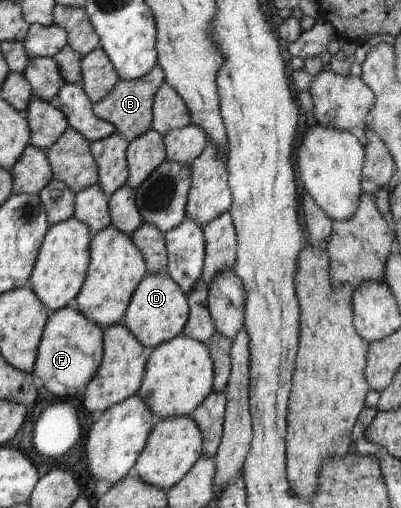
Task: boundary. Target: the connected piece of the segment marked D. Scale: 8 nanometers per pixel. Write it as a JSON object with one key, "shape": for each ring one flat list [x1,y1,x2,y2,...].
{"shape":[[149,273,135,289,121,323,149,351,179,336,189,317,186,293,166,274]]}

